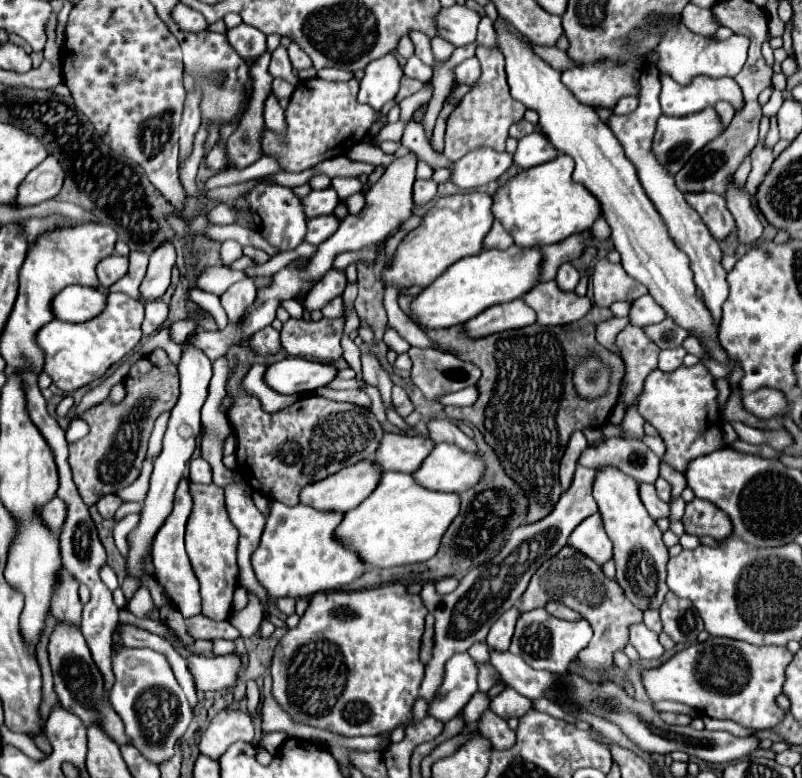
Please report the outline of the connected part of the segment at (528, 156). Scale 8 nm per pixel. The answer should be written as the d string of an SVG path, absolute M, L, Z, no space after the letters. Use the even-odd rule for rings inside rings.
M530 133L518 141L518 149L514 153L514 161L522 167L534 167L540 163L548 163L556 159L560 151L550 143L550 139L544 133Z

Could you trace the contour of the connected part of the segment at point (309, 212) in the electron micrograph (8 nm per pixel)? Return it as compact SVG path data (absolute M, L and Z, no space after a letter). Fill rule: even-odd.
M332 187L322 189L322 191L312 191L310 195L302 199L302 205L308 219L318 217L318 215L328 215L338 205L338 193Z

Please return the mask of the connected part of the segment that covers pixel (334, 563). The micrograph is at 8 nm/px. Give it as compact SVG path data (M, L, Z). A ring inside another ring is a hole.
M272 503L266 519L266 529L258 549L252 553L252 567L256 579L266 589L270 599L280 597L312 597L320 591L334 591L340 585L352 583L364 573L364 563L356 553L346 551L334 539L334 529L342 521L342 513L316 511L306 505L286 507Z

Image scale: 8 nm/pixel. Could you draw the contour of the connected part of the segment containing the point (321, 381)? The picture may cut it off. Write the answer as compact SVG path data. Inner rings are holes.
M286 357L268 365L264 373L264 381L278 393L292 395L292 393L310 393L318 387L330 383L336 377L336 367L308 361L302 357Z

